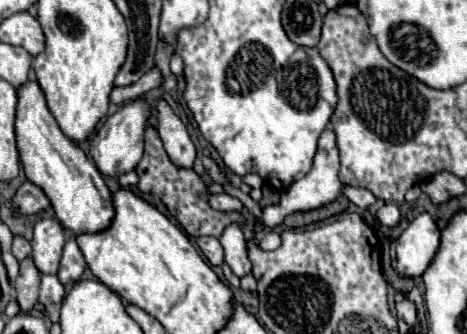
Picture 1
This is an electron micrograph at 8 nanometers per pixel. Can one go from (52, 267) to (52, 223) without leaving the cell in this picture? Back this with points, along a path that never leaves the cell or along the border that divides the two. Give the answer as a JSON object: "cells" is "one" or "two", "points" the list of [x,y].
{"cells":"one","points":[[56,239]]}

